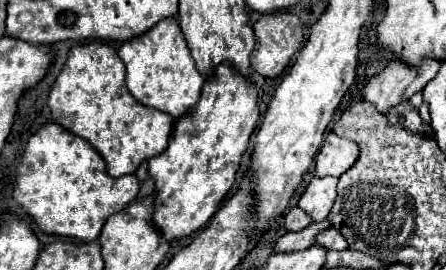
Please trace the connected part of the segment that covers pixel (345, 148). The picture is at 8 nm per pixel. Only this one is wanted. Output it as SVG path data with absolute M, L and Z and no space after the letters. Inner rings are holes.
M329 134L317 154L315 174L317 176L335 176L339 178L345 170L349 170L359 156L359 148L355 142L339 138L337 134Z

